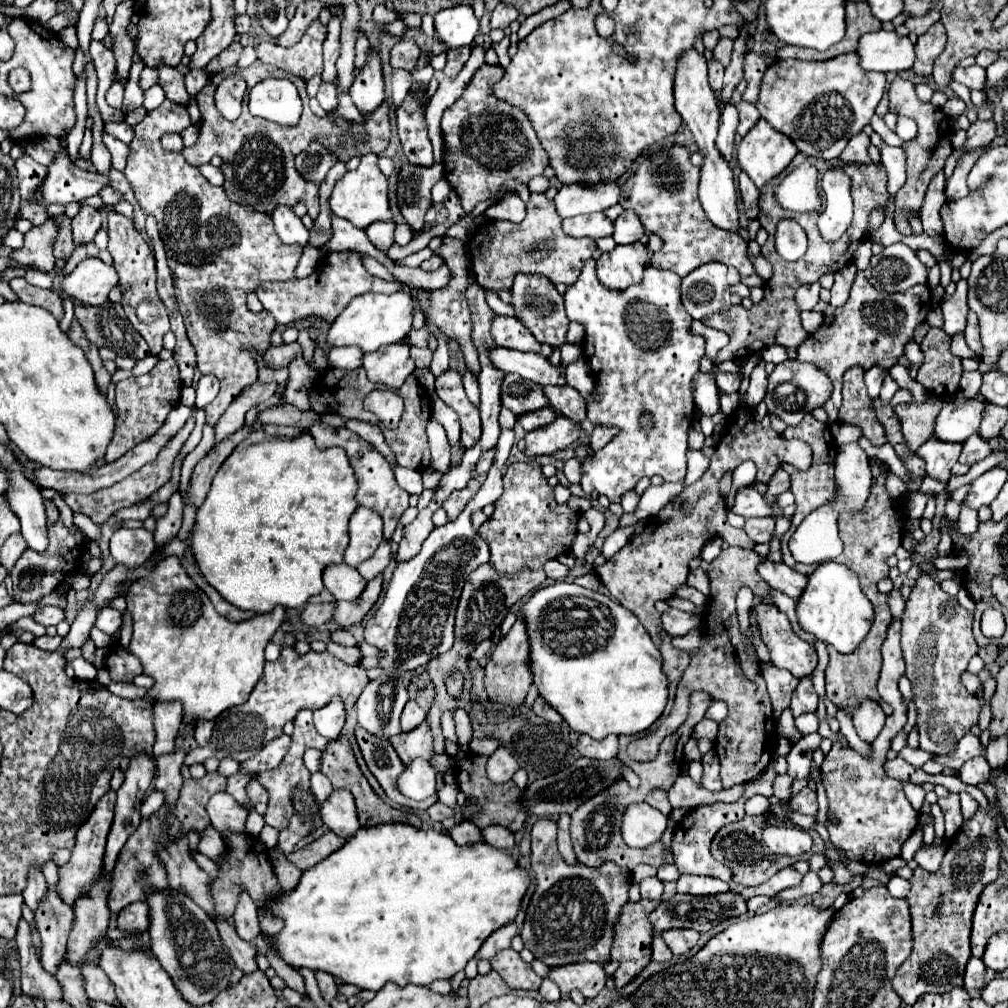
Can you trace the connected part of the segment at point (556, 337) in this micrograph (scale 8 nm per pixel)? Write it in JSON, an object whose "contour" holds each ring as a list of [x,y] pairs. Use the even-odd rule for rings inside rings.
{"contour":[[[517,274],[515,284],[511,288],[513,294],[513,308],[517,312],[517,318],[531,330],[531,334],[541,342],[549,344],[551,348],[559,348],[565,344],[567,336],[567,322],[569,318],[565,316],[565,306],[563,306],[563,296],[555,290],[555,284],[539,274]]]}

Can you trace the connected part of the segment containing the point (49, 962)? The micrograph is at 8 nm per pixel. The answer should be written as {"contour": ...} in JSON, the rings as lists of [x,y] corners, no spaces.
{"contour":[[[49,892],[45,902],[39,906],[35,920],[43,940],[43,968],[49,974],[57,972],[57,966],[63,958],[63,946],[67,944],[69,932],[73,928],[75,910],[65,904],[57,894]]]}

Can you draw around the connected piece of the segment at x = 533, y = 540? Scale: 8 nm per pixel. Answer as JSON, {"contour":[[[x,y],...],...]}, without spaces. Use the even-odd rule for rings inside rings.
{"contour":[[[535,460],[511,464],[503,482],[505,492],[495,502],[493,516],[479,528],[481,538],[485,538],[491,548],[491,564],[499,574],[515,574],[521,568],[539,570],[547,560],[555,560],[571,548],[577,536],[579,512],[555,502],[555,492],[547,484],[541,464]]]}

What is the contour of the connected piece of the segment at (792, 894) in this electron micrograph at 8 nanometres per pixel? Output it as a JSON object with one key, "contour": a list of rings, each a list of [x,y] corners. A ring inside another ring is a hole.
{"contour":[[[809,870],[797,886],[787,888],[787,890],[779,892],[779,894],[777,894],[777,898],[779,898],[779,900],[799,900],[799,898],[803,898],[803,896],[815,894],[817,890],[819,890],[819,876],[817,872]]]}

